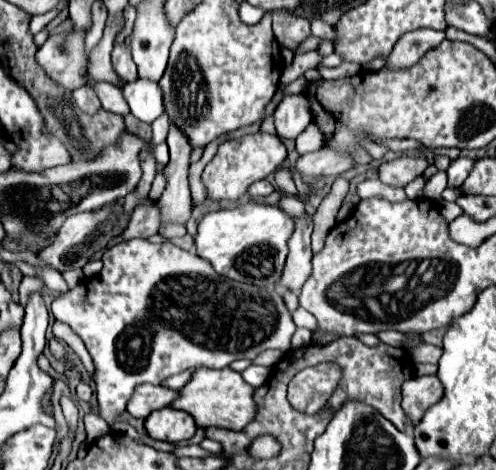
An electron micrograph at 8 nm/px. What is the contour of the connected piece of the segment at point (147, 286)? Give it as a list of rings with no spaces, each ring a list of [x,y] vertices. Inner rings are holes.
[[[132,239],[132,241],[122,241],[122,243],[112,245],[110,249],[104,251],[102,263],[104,263],[104,267],[102,267],[100,275],[90,277],[90,279],[88,277],[82,279],[80,285],[76,285],[68,293],[54,299],[52,301],[52,313],[58,321],[64,321],[72,327],[72,331],[84,341],[88,353],[94,359],[94,365],[96,365],[94,381],[96,381],[96,393],[98,393],[98,411],[100,411],[100,417],[108,423],[108,427],[112,427],[116,423],[116,419],[126,411],[128,397],[132,395],[132,389],[136,385],[142,385],[142,383],[160,385],[162,379],[176,375],[176,373],[182,373],[182,371],[192,369],[192,367],[202,367],[202,365],[204,367],[224,367],[224,365],[230,365],[236,359],[254,359],[256,355],[260,355],[266,349],[280,349],[282,353],[290,351],[290,339],[296,331],[296,325],[294,325],[292,315],[286,309],[282,297],[274,289],[268,291],[266,287],[256,287],[256,285],[232,281],[228,277],[218,277],[218,273],[212,269],[212,265],[208,265],[208,261],[196,257],[194,253],[184,251],[184,249],[180,249],[172,243],[150,243],[148,239]]]

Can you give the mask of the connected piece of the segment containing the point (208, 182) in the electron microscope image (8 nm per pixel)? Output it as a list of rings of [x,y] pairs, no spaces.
[[[254,133],[242,139],[226,141],[218,147],[218,153],[202,171],[202,183],[206,185],[206,197],[212,201],[222,201],[222,199],[238,201],[240,197],[246,195],[246,189],[254,181],[260,181],[268,177],[270,173],[274,173],[276,169],[280,169],[284,159],[286,159],[286,147],[276,135]]]

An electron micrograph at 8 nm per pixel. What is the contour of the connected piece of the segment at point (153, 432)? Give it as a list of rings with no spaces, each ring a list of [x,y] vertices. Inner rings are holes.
[[[172,407],[152,411],[150,417],[146,417],[144,427],[152,439],[168,443],[188,441],[196,433],[196,423],[192,417],[188,417],[188,413],[174,411]]]

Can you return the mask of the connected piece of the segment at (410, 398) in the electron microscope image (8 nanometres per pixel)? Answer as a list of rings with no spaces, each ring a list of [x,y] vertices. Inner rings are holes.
[[[436,375],[412,377],[404,383],[402,409],[412,425],[418,425],[426,409],[430,409],[442,397],[442,385]]]

